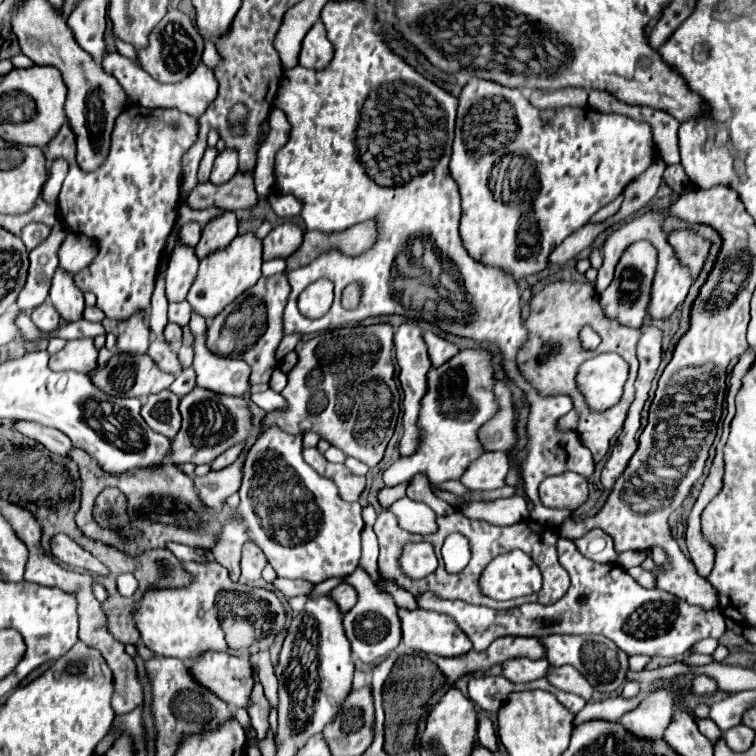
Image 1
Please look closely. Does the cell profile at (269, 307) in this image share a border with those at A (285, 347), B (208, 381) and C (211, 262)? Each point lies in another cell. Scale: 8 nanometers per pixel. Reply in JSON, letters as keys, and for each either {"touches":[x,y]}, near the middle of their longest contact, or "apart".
{"A":{"touches":[277,348]},"B":{"touches":[226,357]},"C":{"touches":[235,299]}}

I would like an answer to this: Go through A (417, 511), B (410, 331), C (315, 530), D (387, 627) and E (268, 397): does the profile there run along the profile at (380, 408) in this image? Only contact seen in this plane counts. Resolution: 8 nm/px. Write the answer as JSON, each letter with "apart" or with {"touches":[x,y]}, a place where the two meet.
{"A":"apart","B":{"touches":[392,343]},"C":{"touches":[275,426]},"D":"apart","E":{"touches":[279,409]}}

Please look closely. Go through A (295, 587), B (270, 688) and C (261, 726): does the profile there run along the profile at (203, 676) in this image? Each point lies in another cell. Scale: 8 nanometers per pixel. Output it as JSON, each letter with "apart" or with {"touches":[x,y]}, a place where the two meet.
{"A":"apart","B":{"touches":[256,672]},"C":{"touches":[252,695]}}

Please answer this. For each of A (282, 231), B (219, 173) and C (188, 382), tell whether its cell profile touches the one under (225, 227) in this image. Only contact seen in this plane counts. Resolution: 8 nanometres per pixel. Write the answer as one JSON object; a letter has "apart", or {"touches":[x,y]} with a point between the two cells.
{"A":"apart","B":"apart","C":"apart"}

